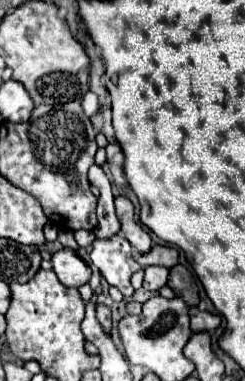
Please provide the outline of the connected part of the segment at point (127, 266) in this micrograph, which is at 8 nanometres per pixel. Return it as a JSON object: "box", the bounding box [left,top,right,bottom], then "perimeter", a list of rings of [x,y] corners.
{"box":[91,233,141,297],"perimeter":[[[117,233],[109,239],[95,239],[91,247],[91,261],[101,271],[105,281],[117,287],[123,293],[123,297],[131,297],[133,287],[129,279],[141,267],[131,257],[129,241],[121,233]]]}

